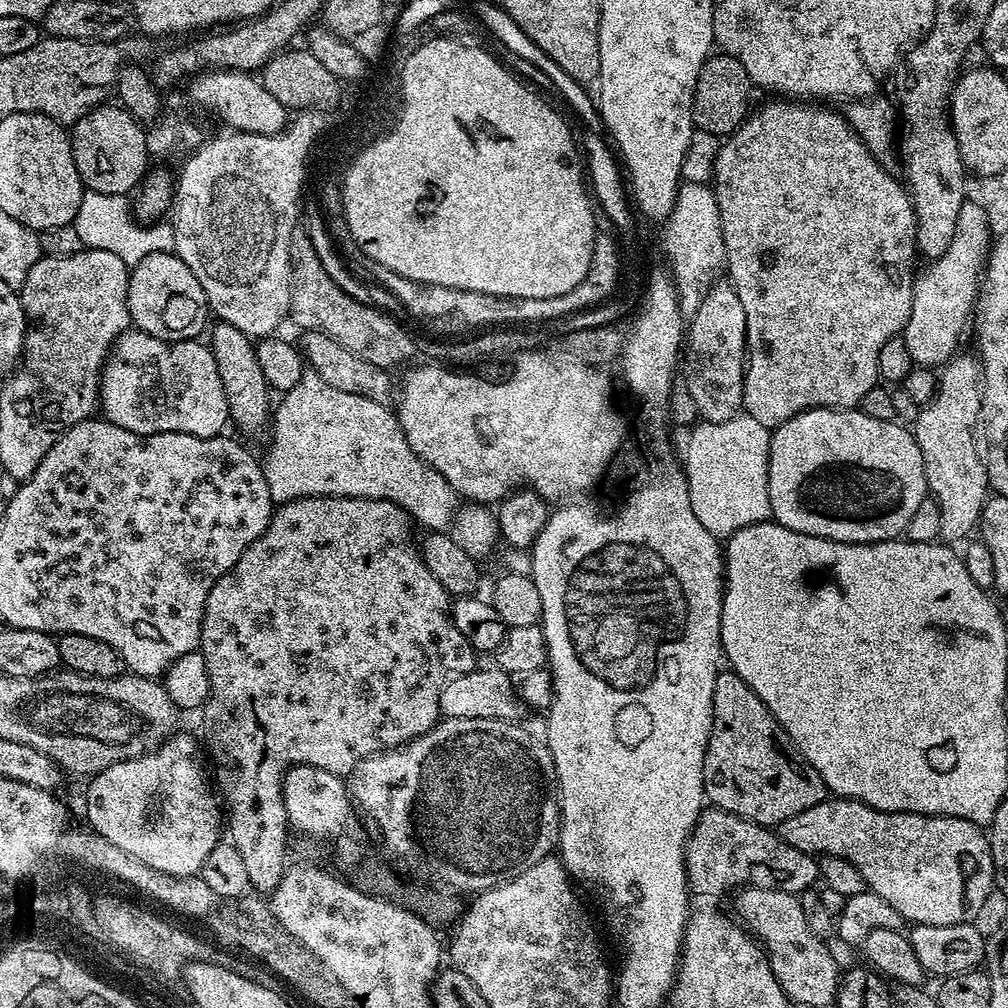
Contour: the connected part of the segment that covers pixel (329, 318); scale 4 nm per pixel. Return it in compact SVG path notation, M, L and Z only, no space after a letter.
M297 226L290 238L289 262L292 267L292 302L290 320L300 327L300 330L321 332L354 350L366 362L374 362L374 366L395 369L395 364L403 360L413 359L416 352L408 338L401 331L401 321L391 320L384 312L371 308L368 302L346 294L342 287L328 274L322 266L318 252L311 238L303 227Z

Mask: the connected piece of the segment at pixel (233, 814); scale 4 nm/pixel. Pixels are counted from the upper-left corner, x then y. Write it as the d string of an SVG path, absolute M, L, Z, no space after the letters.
M303 496L301 500L291 500L273 511L268 529L244 551L232 571L218 578L206 598L198 651L206 658L206 670L210 674L208 703L202 709L204 724L208 727L208 752L216 763L214 780L226 805L226 828L232 831L230 843L236 847L238 854L242 854L246 874L250 874L250 885L257 893L271 894L282 882L289 863L290 825L284 801L284 775L294 766L305 764L330 770L330 774L335 776L351 777L361 760L378 752L406 746L436 727L442 716L440 695L449 680L477 671L478 653L462 630L458 630L452 617L449 589L442 587L438 578L430 572L421 549L412 545L412 526L413 518L400 505L389 500L353 496Z

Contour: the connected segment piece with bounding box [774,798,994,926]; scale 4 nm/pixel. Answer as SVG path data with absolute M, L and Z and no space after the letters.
M825 798L821 804L810 806L810 810L802 810L802 814L791 816L783 820L781 824L775 825L774 831L782 842L794 846L794 850L802 850L817 857L837 856L846 858L850 866L858 869L858 874L862 874L867 891L878 894L878 898L883 898L902 914L902 918L912 926L918 924L929 924L930 926L954 926L955 924L967 924L972 922L978 914L987 896L993 892L992 882L992 855L988 845L988 837L982 831L981 825L972 824L969 820L963 820L957 816L923 816L917 812L883 812L877 808L872 808L868 804L863 804L860 800L845 800L843 798Z

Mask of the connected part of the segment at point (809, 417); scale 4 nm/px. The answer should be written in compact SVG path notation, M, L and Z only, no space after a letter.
M807 408L786 423L771 429L770 454L768 455L768 489L770 490L771 519L775 523L786 526L790 530L798 530L798 534L810 534L818 538L826 538L843 544L877 544L883 540L895 540L905 535L910 518L914 518L914 510L926 498L928 483L924 477L922 450L918 450L918 442L911 431L908 432L903 423L878 418L866 418L858 410L842 408Z

